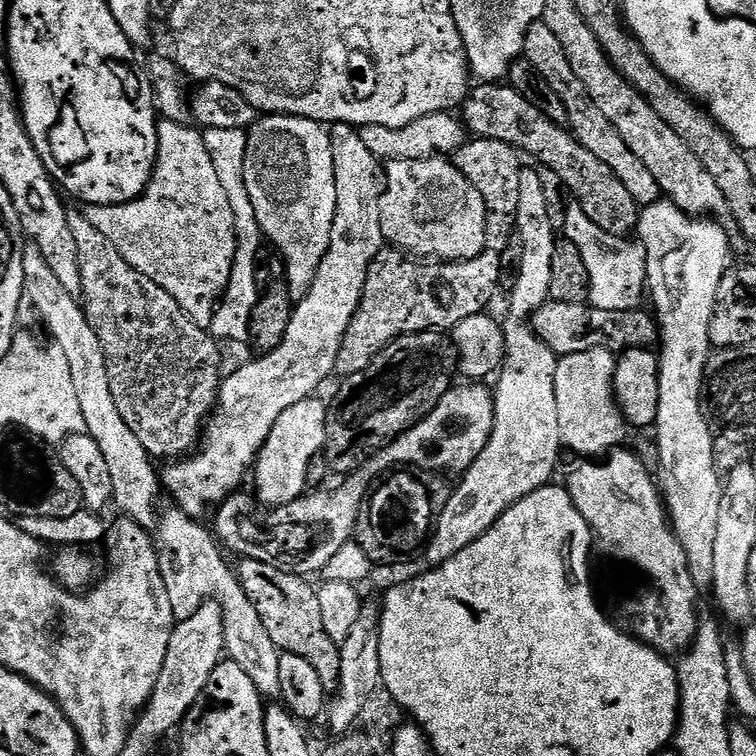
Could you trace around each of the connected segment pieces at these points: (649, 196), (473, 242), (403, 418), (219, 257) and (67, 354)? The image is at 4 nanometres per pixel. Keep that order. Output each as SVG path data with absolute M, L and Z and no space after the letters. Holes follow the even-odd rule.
M543 19L535 20L526 30L522 56L523 59L531 62L532 71L545 80L550 90L554 90L554 94L562 98L562 106L566 106L568 115L567 127L577 142L586 146L586 150L590 150L590 154L594 154L598 162L606 162L606 166L614 170L614 178L618 178L618 182L626 186L626 191L635 198L637 204L647 206L661 199L658 178L654 178L654 174L650 174L650 169L639 160L638 154L634 154L634 150L630 150L630 146L622 142L622 134L614 130L610 118L606 118L606 114L602 114L602 110L594 106L594 98L590 98L586 86L570 67L570 58L566 58L566 50L562 50L562 42L558 42L554 30L550 30L550 26L546 26Z
M431 156L425 160L390 160L382 172L382 191L380 194L380 221L382 222L382 234L385 241L393 249L403 250L416 258L435 258L440 262L451 262L453 260L469 260L479 252L483 252L488 243L488 204L478 194L478 190L470 180L467 180L460 171L456 169L451 159L442 156Z
M443 331L411 332L391 340L372 357L366 370L343 377L336 401L327 405L326 447L323 456L333 473L351 474L364 467L381 448L407 428L413 428L453 387L458 357L453 341Z
M161 119L156 126L156 169L144 195L128 204L89 207L86 215L91 225L114 242L134 270L141 271L162 286L198 327L208 330L212 327L212 316L230 282L230 270L234 266L234 210L230 210L230 202L226 202L226 194L218 183L218 174L214 171L214 162L210 162L210 150L206 150L203 135L195 127L188 127L187 123Z
M31 242L25 243L22 256L24 275L24 295L27 303L36 307L42 323L52 335L51 343L62 350L66 363L70 365L70 379L74 382L74 394L78 394L78 406L82 406L82 418L86 418L87 435L98 442L102 455L106 457L106 467L110 470L110 482L114 486L112 499L115 507L120 507L125 517L141 524L143 528L154 529L156 551L160 554L160 569L166 582L166 595L170 597L170 607L174 609L176 621L190 618L198 606L207 600L219 597L219 592L227 588L235 589L237 577L228 569L224 561L225 553L217 537L200 525L199 519L188 516L181 508L169 506L161 514L156 507L162 497L162 476L149 456L146 447L134 436L130 427L118 414L110 392L109 374L106 370L106 357L98 335L94 334L84 313L81 301L62 286L62 281L50 270L50 265ZM156 524L156 528L154 527ZM224 555L224 556L223 556Z

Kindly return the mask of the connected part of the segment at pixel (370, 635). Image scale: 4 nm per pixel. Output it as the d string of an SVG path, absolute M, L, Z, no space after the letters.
M361 603L358 622L350 629L346 642L340 645L340 657L342 658L342 674L340 686L331 697L326 708L328 724L336 731L336 734L347 734L356 728L356 719L362 711L370 694L377 690L382 681L382 662L380 661L380 630L382 627L382 608L379 603Z

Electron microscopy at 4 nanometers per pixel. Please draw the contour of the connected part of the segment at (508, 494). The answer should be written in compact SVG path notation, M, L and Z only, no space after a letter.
M528 166L521 167L520 177L518 178L518 214L516 215L516 230L515 235L522 238L522 266L518 270L518 274L514 277L516 284L512 288L512 301L508 304L508 321L503 321L502 327L504 330L504 362L498 373L500 381L494 384L494 399L496 402L496 413L494 414L494 430L490 434L490 438L486 442L486 446L482 450L482 454L478 454L478 458L473 464L468 467L467 472L459 477L460 485L451 489L449 498L444 503L443 508L439 509L437 520L434 520L434 527L432 535L428 542L426 549L426 560L429 560L429 565L435 566L438 564L445 564L450 558L454 558L454 554L458 554L462 550L466 550L466 546L470 546L470 542L474 542L478 538L482 538L482 534L486 534L486 530L490 530L494 526L494 522L498 522L498 518L502 518L502 514L506 514L506 510L511 504L516 504L522 498L526 498L534 490L545 487L549 483L548 480L556 472L556 463L560 460L560 450L562 451L562 443L560 437L560 430L558 426L558 409L555 401L555 368L558 361L556 353L551 352L550 349L538 339L535 332L532 331L530 317L533 316L543 304L548 303L550 297L548 291L550 290L550 265L554 262L554 246L558 239L557 229L552 227L550 222L550 210L546 207L546 186L542 186L542 178L539 171L533 170L531 172Z

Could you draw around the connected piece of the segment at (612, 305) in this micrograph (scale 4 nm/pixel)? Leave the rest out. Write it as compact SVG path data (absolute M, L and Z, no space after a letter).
M575 202L567 205L562 232L570 242L574 242L574 246L578 246L586 262L588 303L598 310L630 310L641 307L640 299L643 296L645 299L648 279L643 244L602 230L602 226L594 223Z

